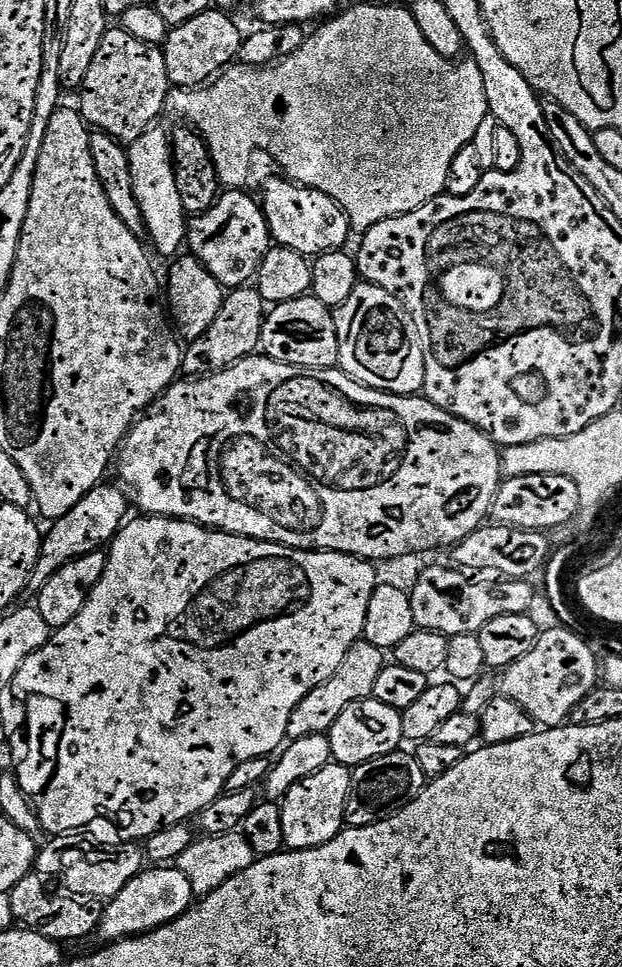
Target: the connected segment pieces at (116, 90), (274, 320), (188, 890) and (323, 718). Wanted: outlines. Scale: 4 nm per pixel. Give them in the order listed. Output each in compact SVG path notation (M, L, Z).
M123 26L109 27L102 38L102 46L98 46L98 54L94 56L90 74L86 74L80 94L78 111L85 121L93 129L110 134L121 144L130 146L159 121L156 119L159 118L160 111L163 110L164 104L166 108L169 103L170 85L163 51L155 44L138 42L138 38L134 38L134 34L130 34Z
M309 294L275 305L265 315L260 348L270 360L299 368L335 368L340 363L340 339L333 309Z
M152 866L141 870L117 896L107 901L102 912L98 929L101 941L115 942L127 940L129 936L142 936L145 932L155 932L164 924L170 924L184 912L189 911L194 903L192 887L175 866Z
M363 638L348 651L342 666L326 682L322 682L310 692L296 707L292 715L290 729L293 737L309 736L310 734L325 735L338 722L338 716L354 702L367 700L372 696L374 686L386 666L385 649L374 646L369 640Z

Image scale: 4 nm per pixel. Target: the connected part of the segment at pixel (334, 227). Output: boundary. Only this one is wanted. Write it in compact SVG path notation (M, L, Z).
M279 179L265 182L264 200L262 199L264 217L268 220L273 241L279 247L289 248L309 258L321 256L323 252L341 251L354 229L338 202L318 190L297 184L295 180Z

